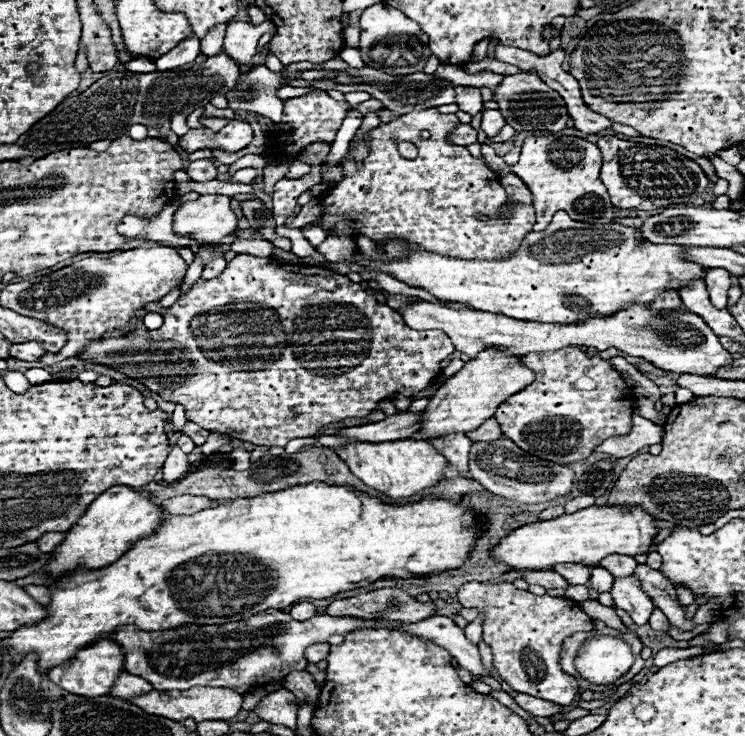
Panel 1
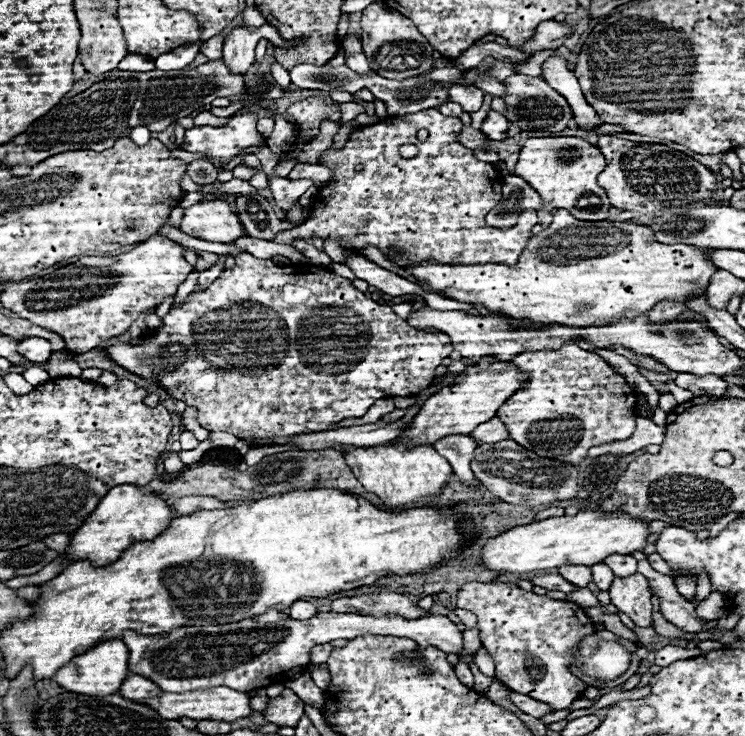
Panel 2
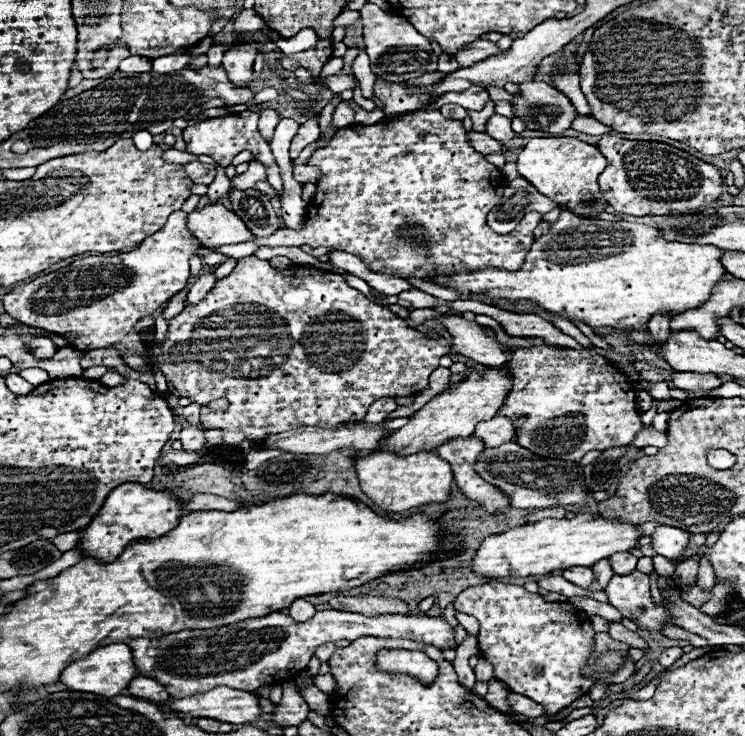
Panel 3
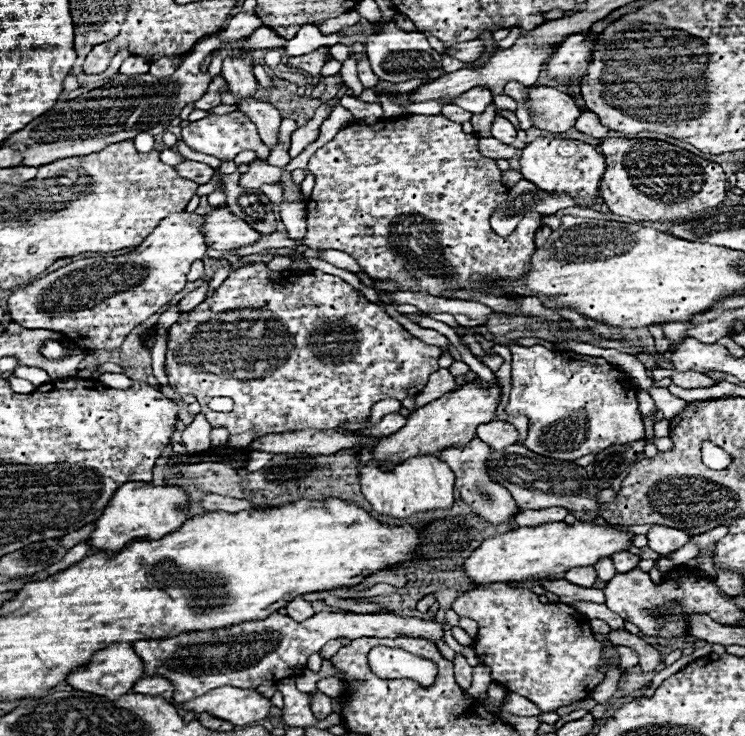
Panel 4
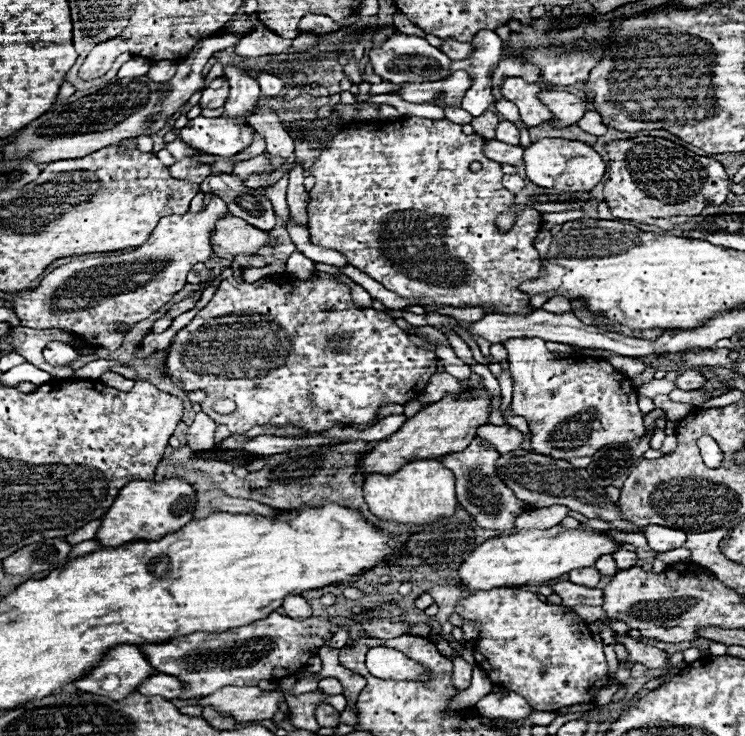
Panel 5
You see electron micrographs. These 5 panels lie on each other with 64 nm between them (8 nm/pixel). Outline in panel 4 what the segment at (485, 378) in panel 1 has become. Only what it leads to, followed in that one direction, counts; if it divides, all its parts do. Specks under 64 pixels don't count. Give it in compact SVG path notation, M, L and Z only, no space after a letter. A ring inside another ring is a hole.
M498 380L494 382L466 382L458 390L446 392L444 396L432 400L430 404L414 410L408 416L406 426L402 426L398 432L380 438L378 444L372 450L372 458L380 460L384 468L392 468L392 464L398 464L400 460L408 460L412 456L422 454L438 454L442 448L466 444L474 438L476 426L482 422L488 422L496 416L496 408L502 398L502 386Z

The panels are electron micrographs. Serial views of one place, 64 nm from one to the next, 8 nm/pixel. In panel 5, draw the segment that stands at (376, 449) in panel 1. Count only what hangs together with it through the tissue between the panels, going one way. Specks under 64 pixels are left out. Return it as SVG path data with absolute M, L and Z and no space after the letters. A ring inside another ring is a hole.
M414 460L390 476L368 474L362 490L372 514L380 520L402 524L432 524L440 518L452 516L458 504L454 494L454 474L440 460Z

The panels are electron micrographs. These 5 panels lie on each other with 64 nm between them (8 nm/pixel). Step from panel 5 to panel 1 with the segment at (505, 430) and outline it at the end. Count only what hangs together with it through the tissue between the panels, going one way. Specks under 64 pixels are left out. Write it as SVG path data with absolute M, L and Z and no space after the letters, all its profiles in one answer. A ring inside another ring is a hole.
M490 418L480 428L476 428L474 432L466 432L466 436L472 442L492 442L492 440L498 440L502 436L502 432L498 428L498 422L494 418Z

